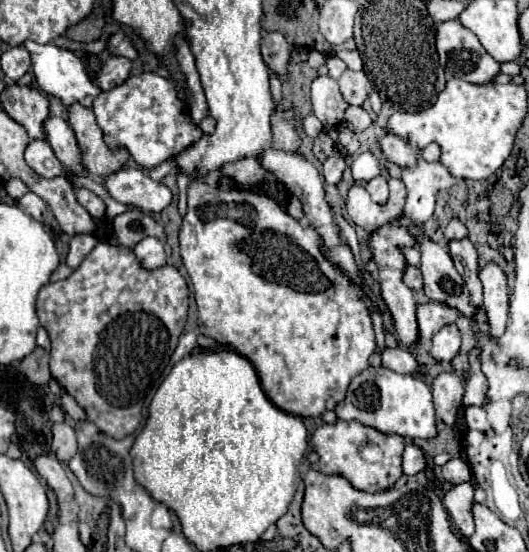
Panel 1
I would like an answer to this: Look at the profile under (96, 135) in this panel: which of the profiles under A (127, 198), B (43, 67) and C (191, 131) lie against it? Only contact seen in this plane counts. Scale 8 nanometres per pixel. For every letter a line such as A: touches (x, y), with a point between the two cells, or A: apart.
A: touches (111, 171)
B: touches (80, 105)
C: touches (103, 137)

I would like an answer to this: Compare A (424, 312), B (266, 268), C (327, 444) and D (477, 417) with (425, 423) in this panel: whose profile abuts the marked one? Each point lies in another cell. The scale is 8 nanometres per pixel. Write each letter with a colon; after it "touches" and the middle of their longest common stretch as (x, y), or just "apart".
A: apart
B: touches (348, 386)
C: touches (373, 427)
D: apart

